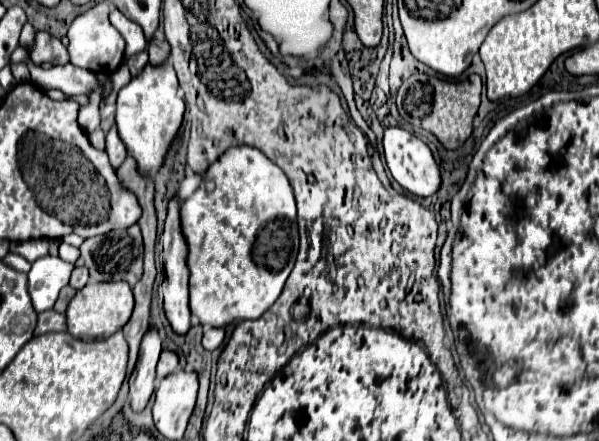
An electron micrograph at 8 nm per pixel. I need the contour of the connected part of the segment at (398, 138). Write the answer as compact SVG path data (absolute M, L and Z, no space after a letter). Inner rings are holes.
M385 128L385 138L383 138L383 150L385 150L385 160L387 160L387 166L393 174L393 178L407 190L411 192L413 196L419 196L419 198L427 198L427 196L433 196L439 192L441 188L441 170L433 158L433 152L429 150L429 146L419 140L417 136L413 136L411 132L403 130L403 128Z

